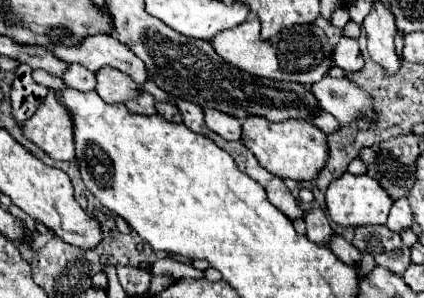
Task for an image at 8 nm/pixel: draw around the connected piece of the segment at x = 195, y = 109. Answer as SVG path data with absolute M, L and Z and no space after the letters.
M178 100L178 108L182 110L182 120L190 130L194 130L196 134L202 134L202 136L208 136L208 138L216 140L216 134L204 124L204 110L200 106L194 106L192 102Z

